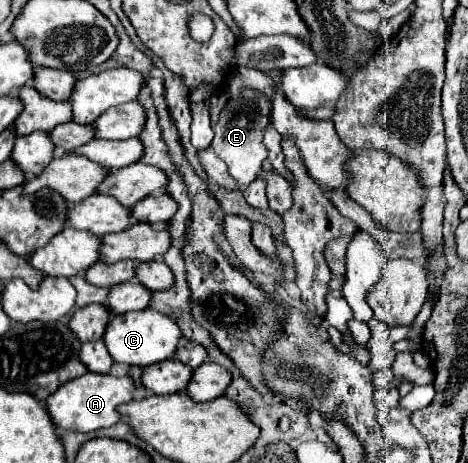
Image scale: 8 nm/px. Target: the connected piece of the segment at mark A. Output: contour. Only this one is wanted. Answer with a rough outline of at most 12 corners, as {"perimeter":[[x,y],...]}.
{"perimeter":[[84,373],[48,395],[58,429],[92,433],[118,423],[130,377]]}

